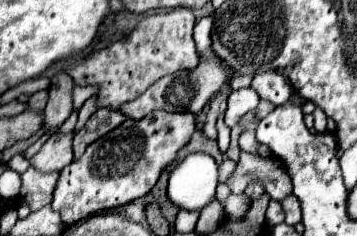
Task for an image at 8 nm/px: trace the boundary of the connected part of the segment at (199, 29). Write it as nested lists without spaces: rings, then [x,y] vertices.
[[[211,16],[201,18],[201,20],[197,22],[197,26],[195,26],[195,42],[197,42],[197,50],[199,50],[199,52],[203,52],[205,48],[211,46],[211,38],[209,38],[211,26],[213,26],[213,18],[211,18]]]

